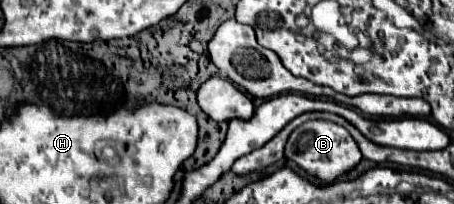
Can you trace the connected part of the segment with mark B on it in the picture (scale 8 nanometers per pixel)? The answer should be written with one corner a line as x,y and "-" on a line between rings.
311,120
291,132
285,144
285,158
293,160
307,174
315,176
319,184
327,186
339,180
341,176
345,176
347,172
351,172
361,162
363,156
361,156
359,146
355,144
351,134
343,126
327,122
327,120

